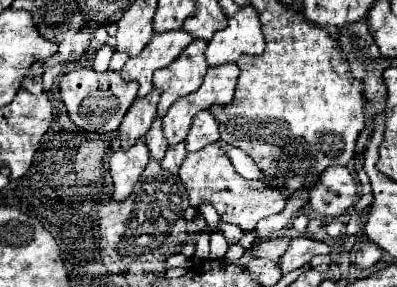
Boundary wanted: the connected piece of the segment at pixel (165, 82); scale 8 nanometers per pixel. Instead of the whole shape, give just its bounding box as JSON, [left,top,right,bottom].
[153,40,207,116]

